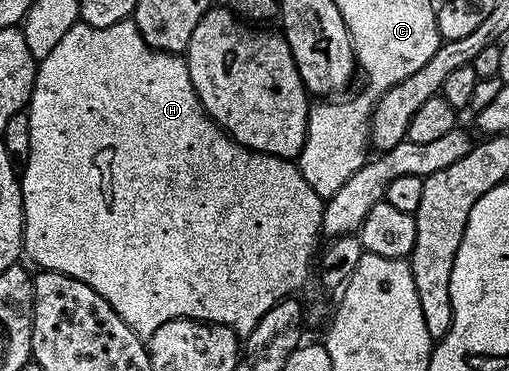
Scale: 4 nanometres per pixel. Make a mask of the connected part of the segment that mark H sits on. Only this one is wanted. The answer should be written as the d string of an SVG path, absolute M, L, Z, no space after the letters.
M127 18L116 22L112 26L104 26L103 28L93 28L81 22L74 24L72 30L68 30L68 34L64 34L64 38L60 38L60 42L53 48L52 54L48 54L48 58L44 58L37 65L34 74L34 89L30 95L28 105L28 115L30 118L30 153L24 162L23 168L26 169L21 169L20 172L22 186L22 243L25 255L27 257L30 255L39 264L37 266L39 269L48 272L59 272L84 282L84 286L92 286L92 290L96 290L96 294L100 294L100 298L104 298L104 302L108 302L108 306L112 306L112 310L116 310L116 314L120 314L120 318L124 318L124 322L137 336L150 337L156 327L162 326L169 320L178 319L205 321L208 324L223 324L230 327L237 334L249 334L260 322L260 318L264 318L264 314L268 314L268 310L272 310L272 306L283 299L284 292L282 292L282 288L298 288L309 278L310 259L314 256L314 247L317 246L318 240L320 241L322 231L323 197L318 196L316 190L312 190L312 186L308 186L308 182L304 182L304 174L300 174L297 163L293 159L284 156L269 156L266 152L252 152L242 144L237 144L204 110L204 106L192 86L192 78L188 74L185 59L181 55L172 52L161 52L155 48L150 48L148 42L144 42L144 38L139 34L133 19Z

